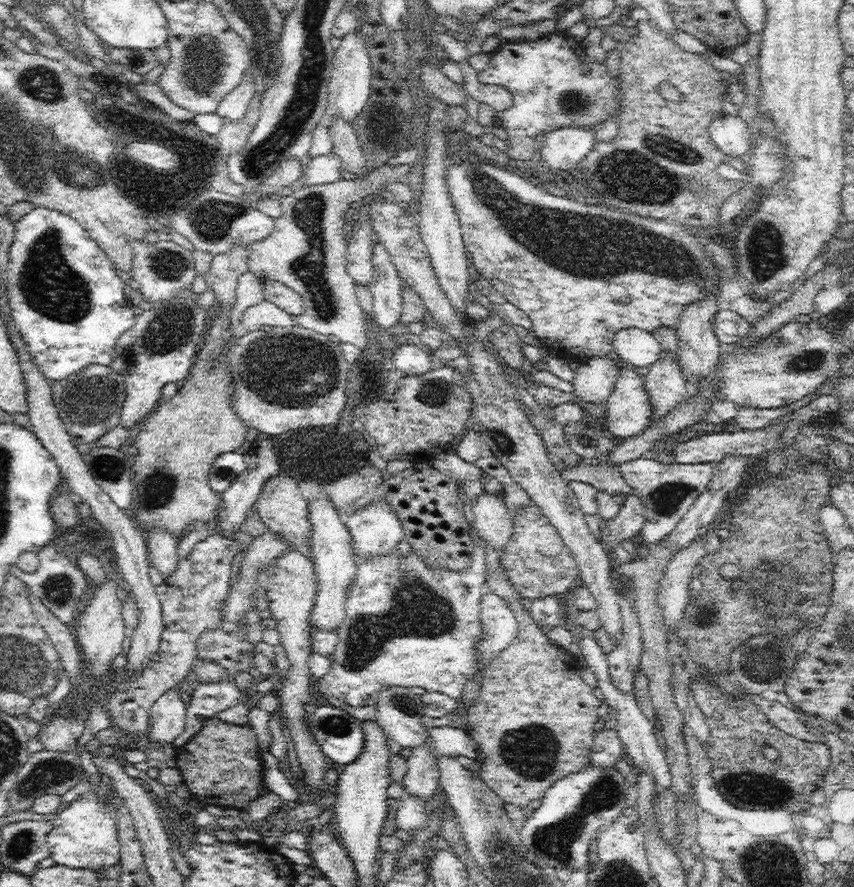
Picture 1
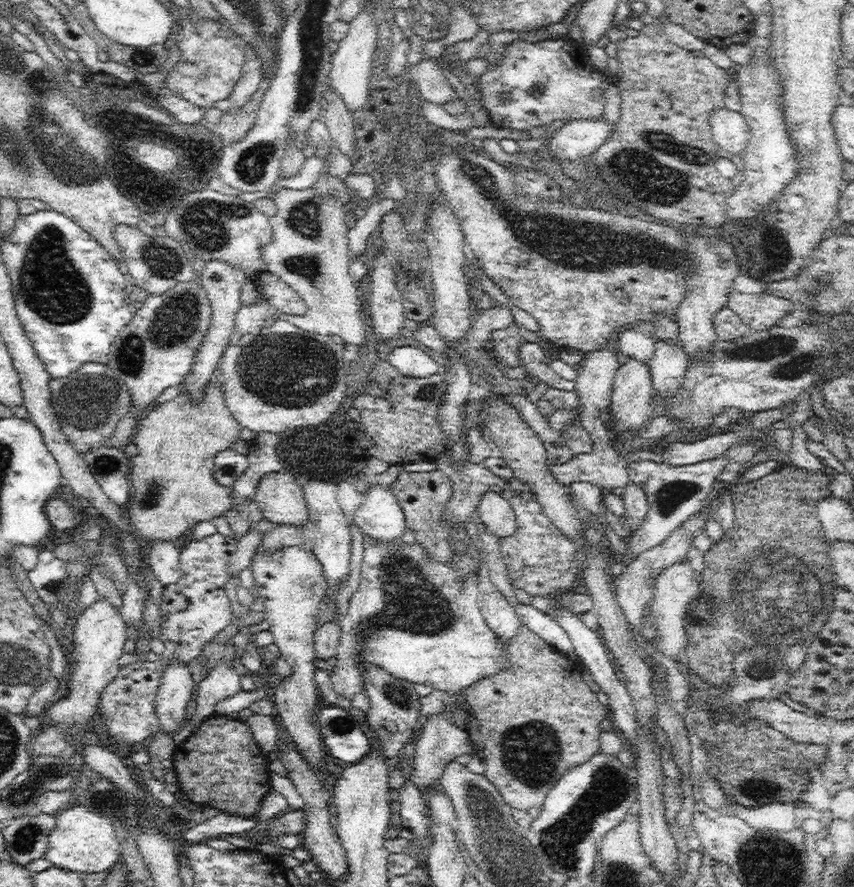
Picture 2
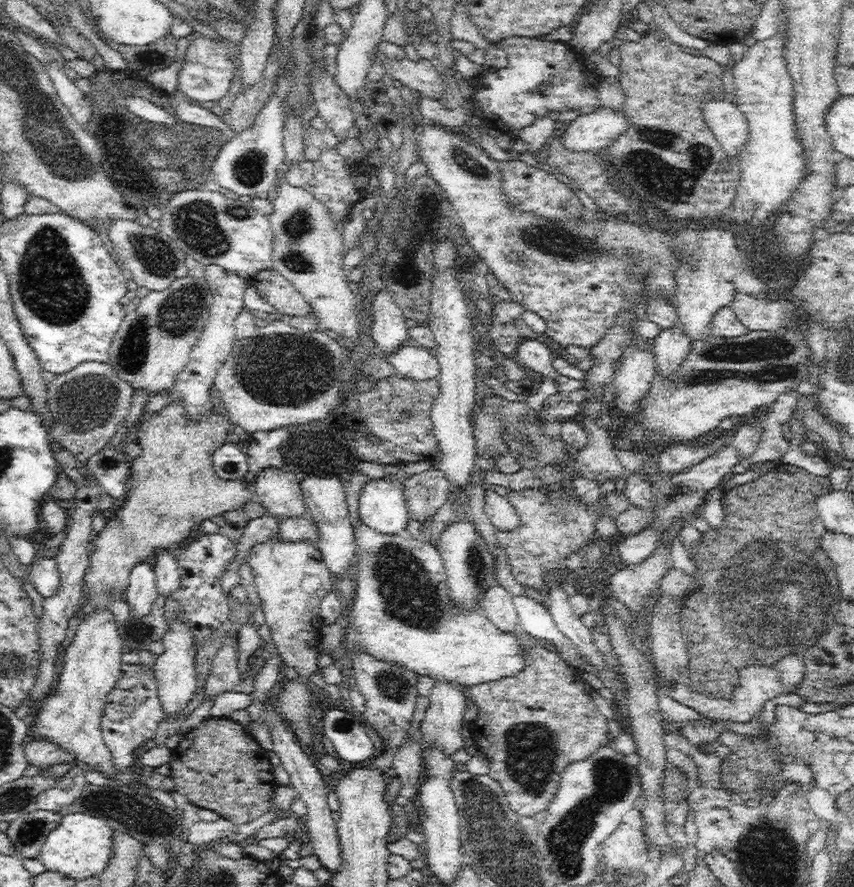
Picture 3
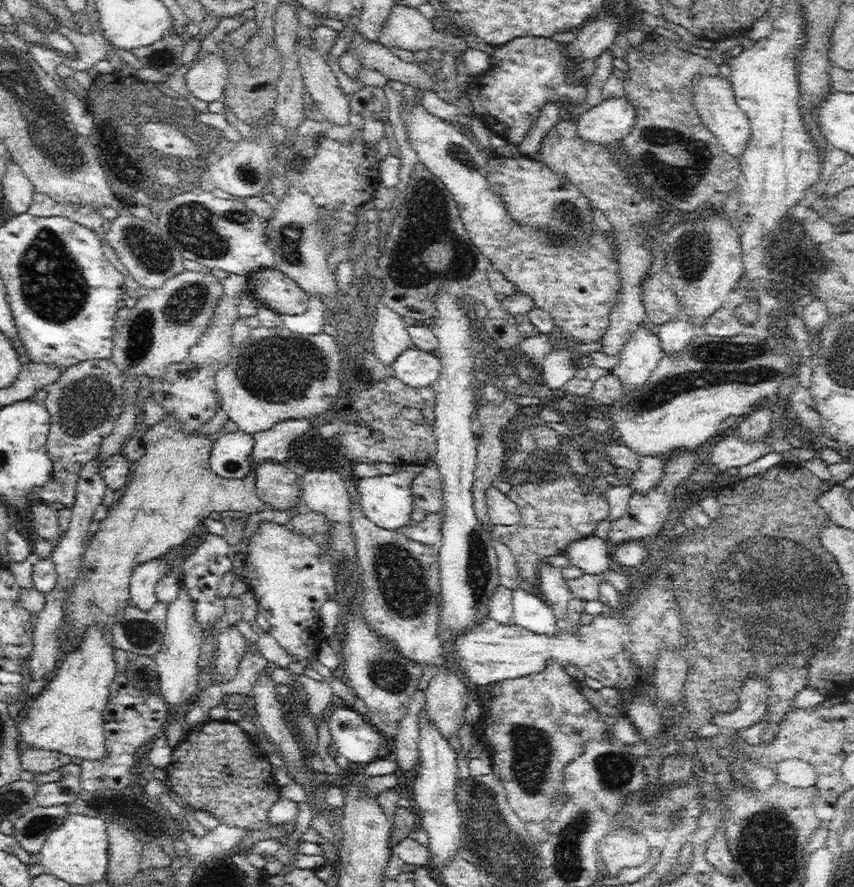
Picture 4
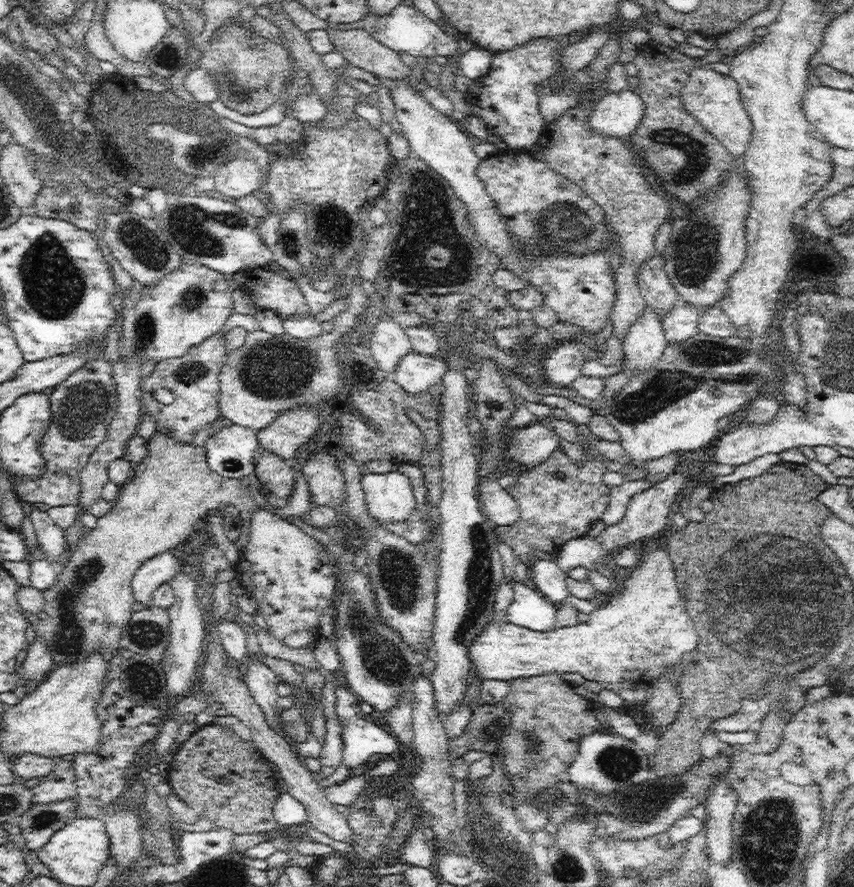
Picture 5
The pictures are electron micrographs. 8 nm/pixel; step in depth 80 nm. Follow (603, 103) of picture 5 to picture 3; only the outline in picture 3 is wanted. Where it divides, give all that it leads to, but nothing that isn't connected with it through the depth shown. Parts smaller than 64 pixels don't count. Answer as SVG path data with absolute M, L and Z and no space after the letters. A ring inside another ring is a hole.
M600 106L594 112L588 114L582 113L566 126L564 132L562 132L562 145L574 152L601 152L606 146L616 141L618 136L624 135L628 128L628 119L622 113L622 109L614 111L614 109Z

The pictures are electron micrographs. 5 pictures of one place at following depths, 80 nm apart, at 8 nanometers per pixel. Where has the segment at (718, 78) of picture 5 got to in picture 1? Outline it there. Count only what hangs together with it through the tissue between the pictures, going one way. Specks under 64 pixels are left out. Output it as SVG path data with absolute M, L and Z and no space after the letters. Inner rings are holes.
M721 114L715 118L709 127L711 141L724 154L741 157L749 154L751 132L746 121L739 115Z

